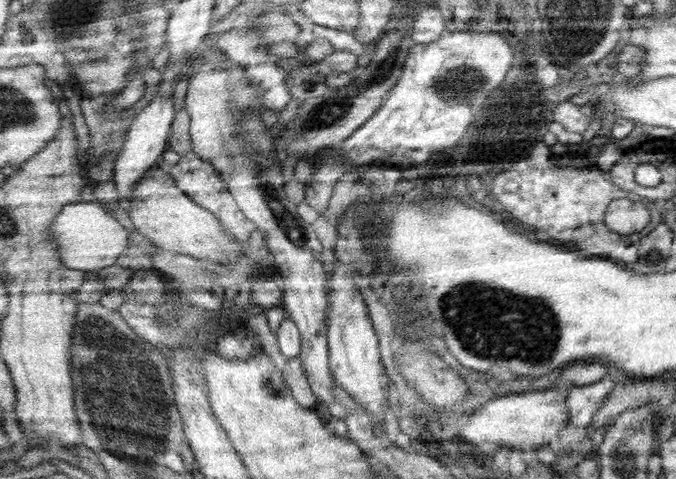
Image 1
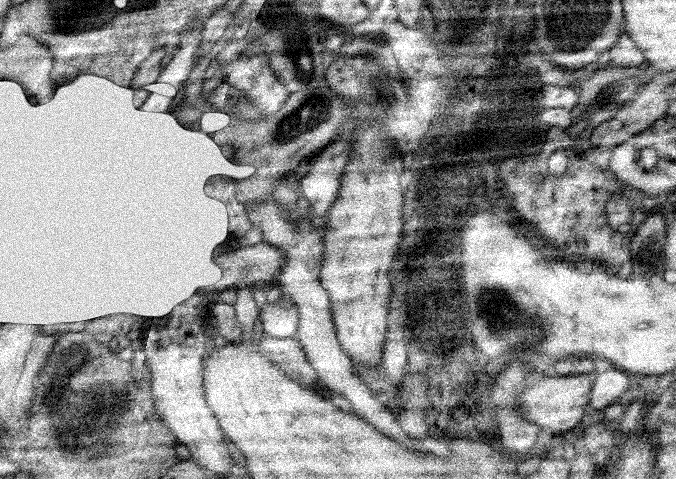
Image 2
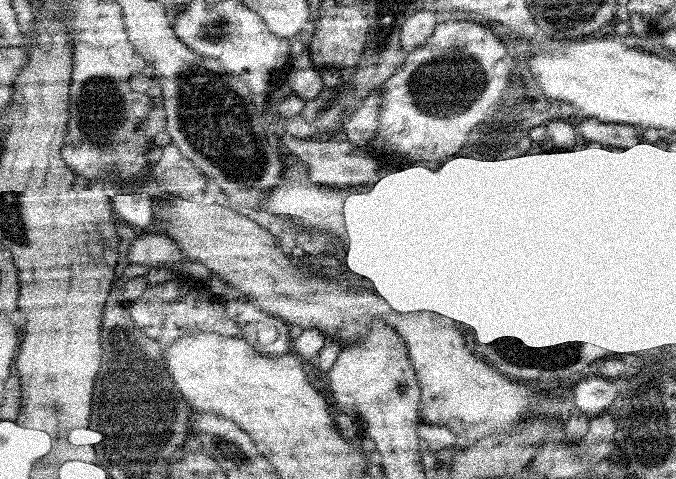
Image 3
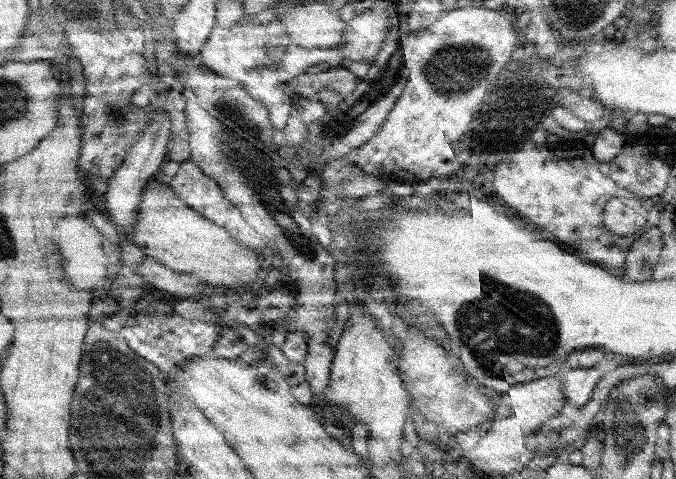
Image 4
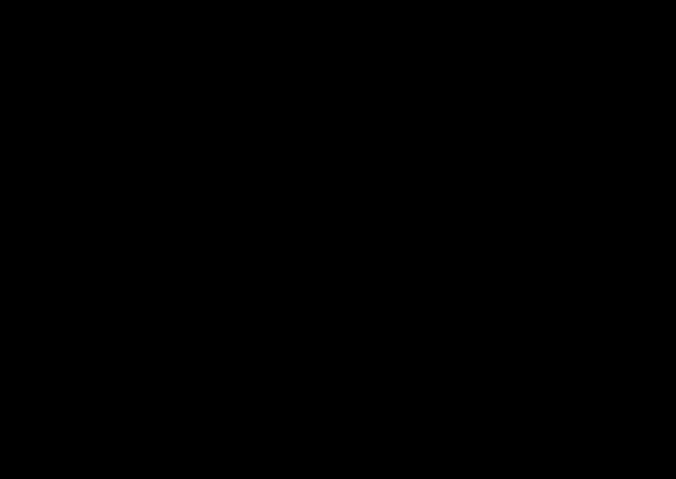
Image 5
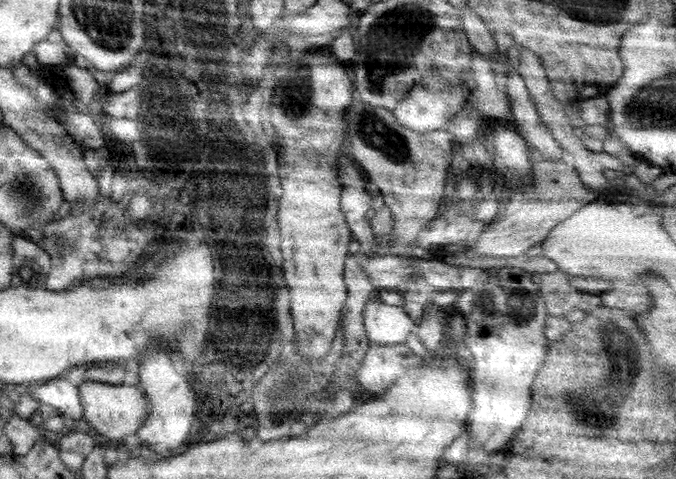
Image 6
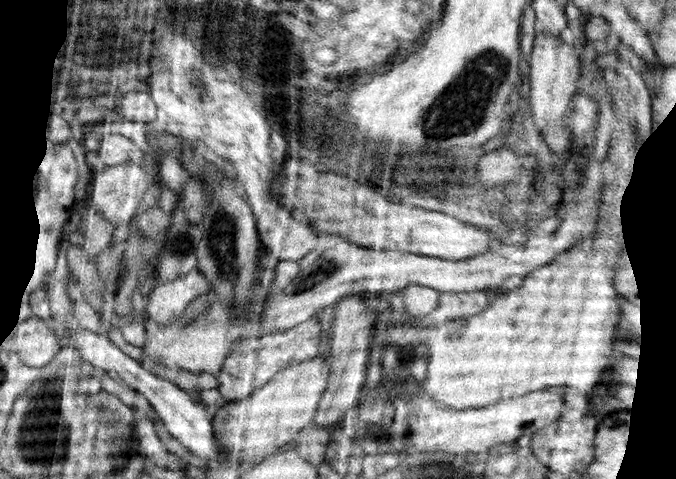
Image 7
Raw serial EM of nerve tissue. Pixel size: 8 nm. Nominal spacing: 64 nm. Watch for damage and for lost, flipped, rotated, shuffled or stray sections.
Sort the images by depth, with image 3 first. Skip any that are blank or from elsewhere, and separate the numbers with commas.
3, 4, 1, 7, 2, 6

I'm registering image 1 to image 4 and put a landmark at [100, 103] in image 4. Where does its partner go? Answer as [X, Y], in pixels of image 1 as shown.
[96, 104]

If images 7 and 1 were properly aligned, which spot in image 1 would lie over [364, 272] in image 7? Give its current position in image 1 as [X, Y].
[297, 271]

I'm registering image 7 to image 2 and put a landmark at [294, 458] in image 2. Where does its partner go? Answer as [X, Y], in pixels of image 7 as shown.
[557, 345]

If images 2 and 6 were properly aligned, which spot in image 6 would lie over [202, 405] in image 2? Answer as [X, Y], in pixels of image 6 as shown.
[478, 411]

